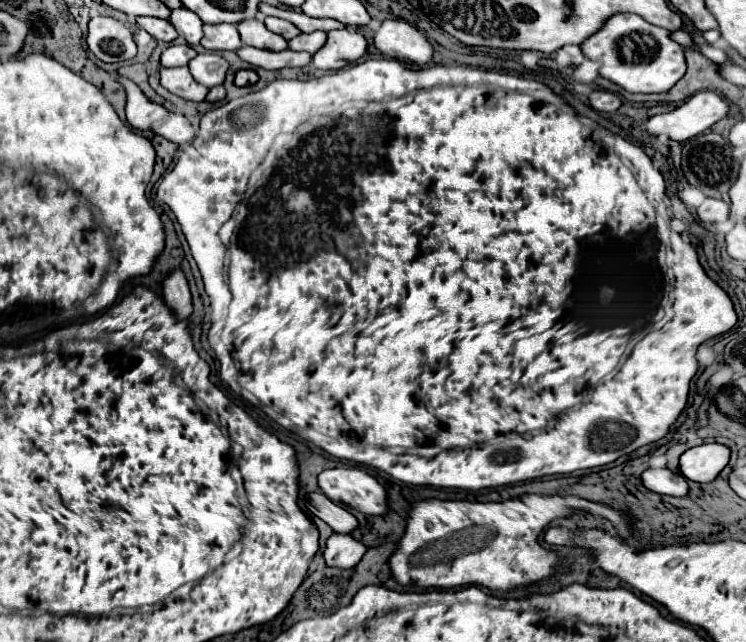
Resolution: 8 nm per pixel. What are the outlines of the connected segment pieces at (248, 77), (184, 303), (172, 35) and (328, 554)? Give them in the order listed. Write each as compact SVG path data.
M240 70L236 74L236 86L252 86L258 82L258 74L254 70Z
M172 268L168 276L162 280L162 298L176 310L180 318L188 318L192 312L192 302L190 302L190 290L186 276L180 268Z
M140 16L136 18L138 26L144 28L152 38L160 40L160 42L174 42L176 40L176 30L168 20L158 20L158 18L150 18L150 16Z
M332 534L326 542L324 560L326 560L326 566L346 570L356 566L364 556L364 552L366 552L366 546L354 540L350 534Z

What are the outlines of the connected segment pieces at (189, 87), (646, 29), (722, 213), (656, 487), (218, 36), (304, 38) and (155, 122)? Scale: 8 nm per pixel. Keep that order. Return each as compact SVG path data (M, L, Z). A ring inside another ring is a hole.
M182 66L182 68L162 68L160 70L160 82L168 92L172 92L172 94L184 98L184 100L192 100L192 102L202 102L208 94L208 88L200 86L192 78L192 74L188 72L186 66Z
M614 14L604 26L580 44L586 58L600 64L600 76L628 92L660 94L670 90L686 70L684 48L670 40L670 32L644 22L636 14ZM658 44L658 50L656 50Z
M706 198L700 206L698 206L698 218L702 222L726 222L728 220L728 210L730 206L724 200L716 200L716 198Z
M646 470L642 474L642 484L656 494L664 494L664 496L686 496L688 494L688 484L686 478L680 476L674 470Z
M204 24L204 38L200 44L210 52L238 50L242 46L234 24Z
M312 32L312 34L300 34L296 38L292 38L288 42L290 50L304 50L310 54L316 54L326 42L326 34L324 32Z
M116 76L116 78L122 82L122 86L126 88L126 94L128 94L126 118L132 128L152 130L154 134L160 134L166 140L176 142L176 144L184 144L194 138L194 128L186 116L182 116L178 112L170 112L164 106L150 102L134 82L130 82L122 76Z

